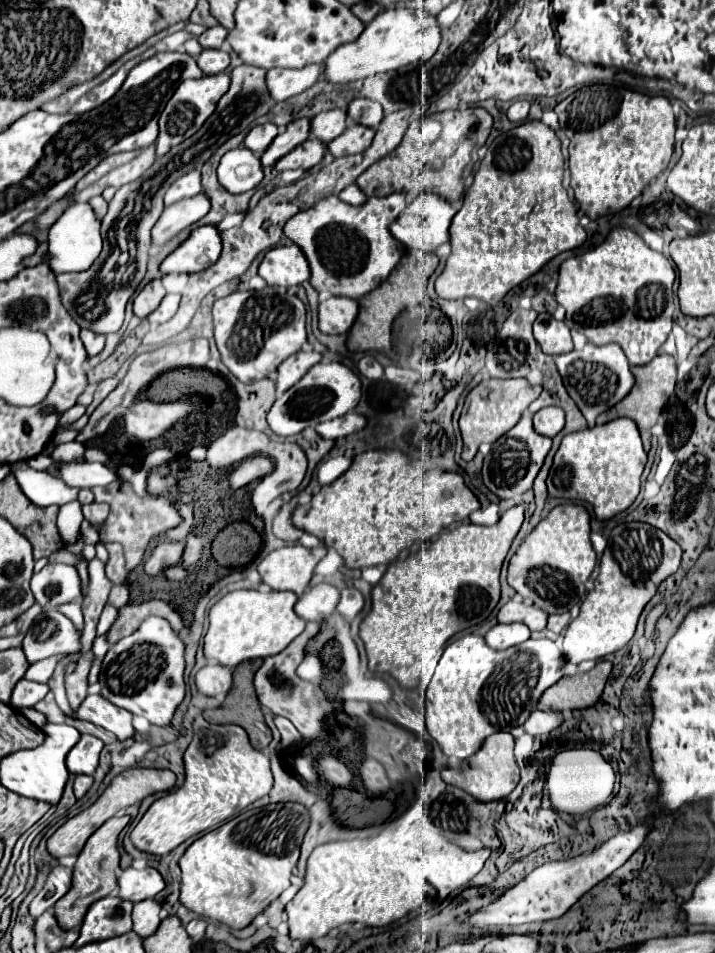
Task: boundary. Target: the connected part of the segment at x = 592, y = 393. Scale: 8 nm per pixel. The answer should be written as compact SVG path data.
M586 344L582 350L572 350L568 354L556 356L554 362L558 366L558 372L566 384L570 398L576 402L576 406L588 420L588 426L594 426L596 416L614 406L616 402L620 402L634 384L630 362L626 354L622 354L622 348L618 348L618 344L606 344L606 346Z

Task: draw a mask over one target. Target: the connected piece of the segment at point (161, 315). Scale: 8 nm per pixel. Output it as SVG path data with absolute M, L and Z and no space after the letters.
M166 294L164 300L160 302L160 306L146 320L154 322L154 324L168 322L176 314L176 310L178 310L178 302L180 302L180 294Z

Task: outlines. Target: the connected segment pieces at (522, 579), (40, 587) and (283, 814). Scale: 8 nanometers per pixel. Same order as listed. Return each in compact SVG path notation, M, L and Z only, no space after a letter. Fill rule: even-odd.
M560 504L540 520L510 560L508 584L524 598L532 598L548 614L564 612L584 600L586 580L596 566L596 552L590 544L590 516L584 506Z
M46 564L32 576L30 586L36 602L44 608L56 608L80 598L80 578L70 564Z
M268 804L264 808L250 808L230 822L222 824L216 830L206 832L196 842L188 846L184 856L180 858L182 868L182 888L180 902L206 918L212 918L220 924L230 926L232 930L240 930L248 926L254 916L258 916L272 900L276 900L288 886L292 872L296 870L300 844L308 830L308 810L302 804Z

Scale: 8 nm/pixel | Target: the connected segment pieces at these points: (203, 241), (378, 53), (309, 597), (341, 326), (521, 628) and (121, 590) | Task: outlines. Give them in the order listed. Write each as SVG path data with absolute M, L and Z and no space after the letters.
M200 226L190 232L190 236L166 256L160 270L164 274L174 272L200 272L212 266L222 252L222 236L216 226Z
M384 10L372 22L366 24L364 32L350 44L342 44L322 64L324 80L330 84L348 84L364 80L368 76L390 72L400 66L408 66L414 60L430 60L440 44L440 28L436 16L424 10Z
M318 584L318 586L308 588L306 594L298 598L294 610L304 620L322 622L324 618L328 618L336 610L338 598L340 598L340 592L338 592L336 586L332 586L332 584Z
M332 296L318 306L318 326L324 334L344 334L358 316L358 302L346 296Z
M496 624L484 636L486 644L494 650L506 650L510 646L522 644L530 638L530 630L526 624Z
M116 584L116 586L112 586L106 604L112 604L114 608L122 608L122 606L126 606L126 604L128 604L128 588L126 588L124 584Z

